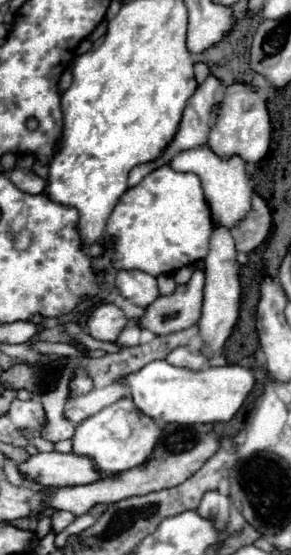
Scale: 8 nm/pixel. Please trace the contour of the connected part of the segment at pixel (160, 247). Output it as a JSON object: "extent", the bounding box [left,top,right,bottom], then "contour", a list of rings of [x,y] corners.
{"extent":[104,165,210,305],"contour":[[[164,165],[146,175],[134,189],[128,189],[120,197],[104,233],[106,239],[116,239],[112,265],[116,269],[132,269],[118,271],[118,291],[134,305],[150,305],[150,301],[158,297],[154,277],[174,273],[186,265],[202,261],[206,257],[210,229],[210,207],[206,205],[200,181],[194,173],[178,173],[170,165]]]}

